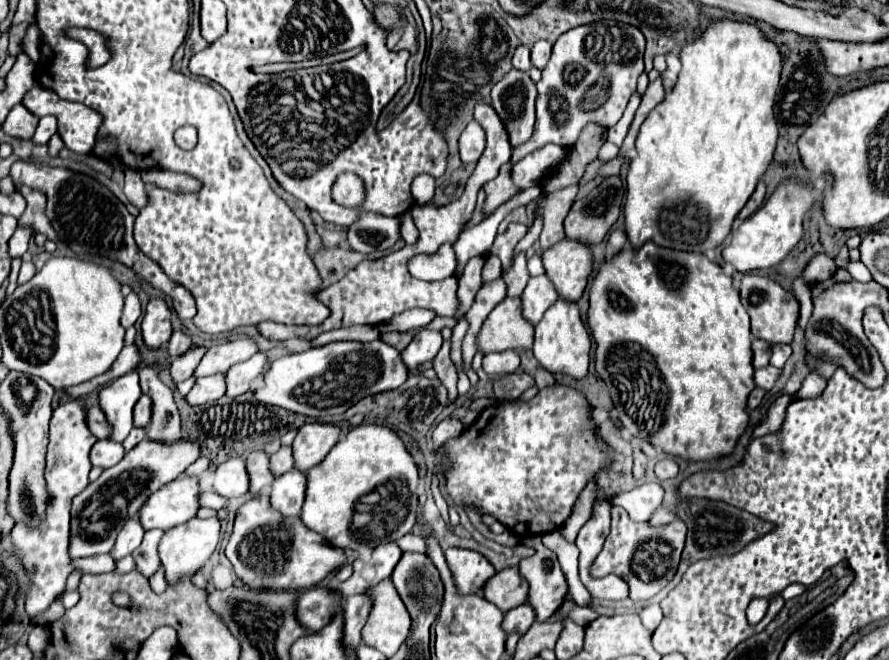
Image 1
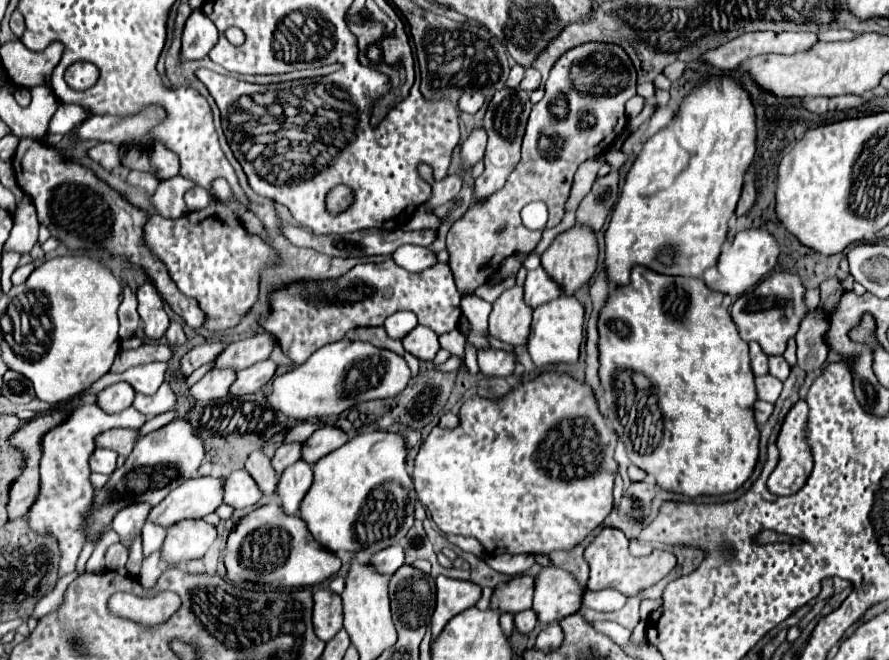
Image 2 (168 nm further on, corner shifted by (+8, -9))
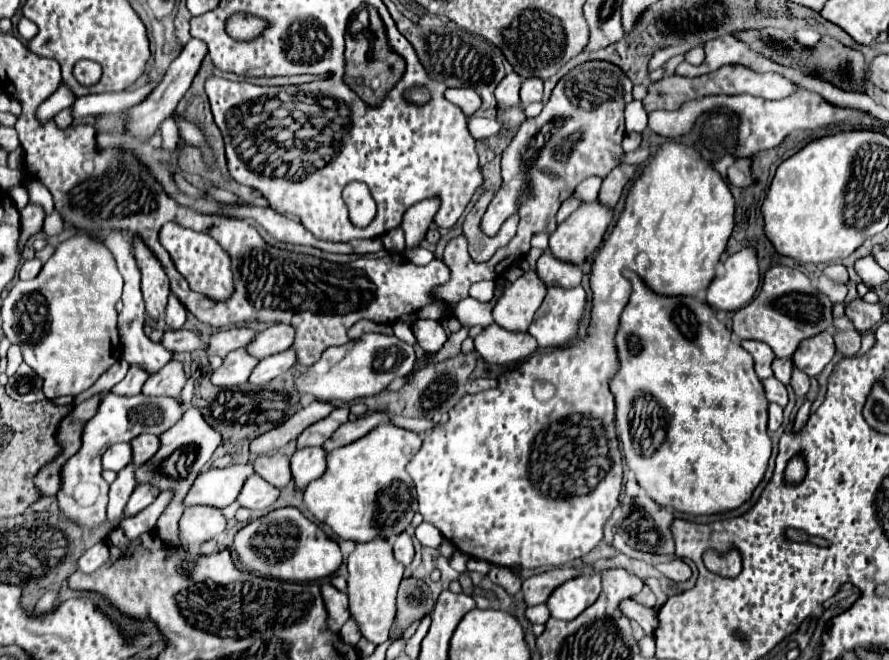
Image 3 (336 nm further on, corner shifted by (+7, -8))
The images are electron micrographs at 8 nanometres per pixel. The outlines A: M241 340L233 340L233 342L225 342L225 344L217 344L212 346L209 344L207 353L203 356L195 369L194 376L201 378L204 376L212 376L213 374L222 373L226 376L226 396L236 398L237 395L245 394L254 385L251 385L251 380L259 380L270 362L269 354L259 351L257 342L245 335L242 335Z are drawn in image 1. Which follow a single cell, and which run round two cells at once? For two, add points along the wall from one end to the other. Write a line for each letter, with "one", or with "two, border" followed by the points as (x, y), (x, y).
A: two, border (259, 352), (257, 351), (244, 361), (235, 363), (225, 374)

